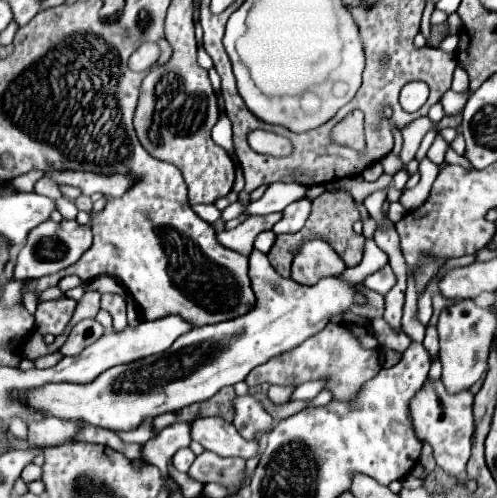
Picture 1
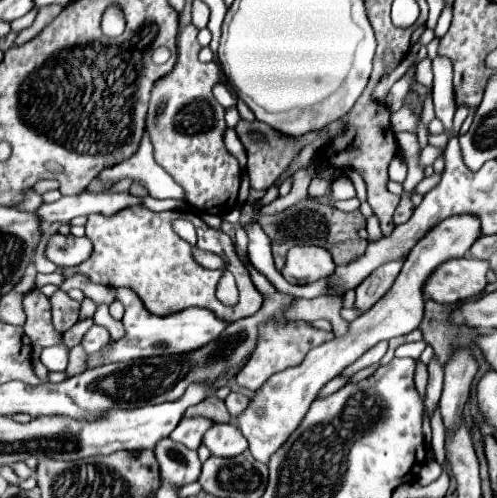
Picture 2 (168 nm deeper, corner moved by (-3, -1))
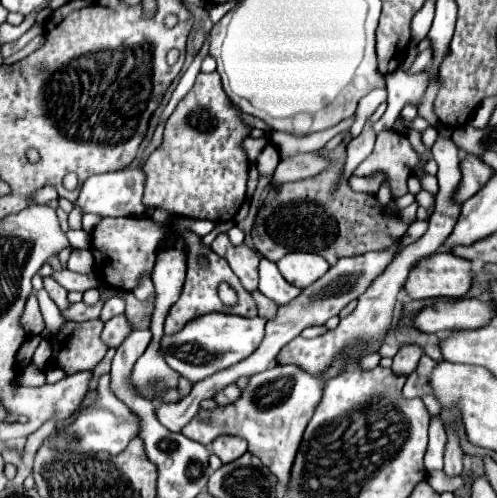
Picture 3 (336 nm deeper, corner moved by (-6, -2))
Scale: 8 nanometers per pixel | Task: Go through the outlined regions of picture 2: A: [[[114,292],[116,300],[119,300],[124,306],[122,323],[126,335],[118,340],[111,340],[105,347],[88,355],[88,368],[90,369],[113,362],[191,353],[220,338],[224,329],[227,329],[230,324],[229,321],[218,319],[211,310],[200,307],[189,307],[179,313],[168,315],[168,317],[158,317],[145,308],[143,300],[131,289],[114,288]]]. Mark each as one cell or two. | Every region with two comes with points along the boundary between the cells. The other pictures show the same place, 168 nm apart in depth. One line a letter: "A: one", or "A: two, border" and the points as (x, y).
A: one

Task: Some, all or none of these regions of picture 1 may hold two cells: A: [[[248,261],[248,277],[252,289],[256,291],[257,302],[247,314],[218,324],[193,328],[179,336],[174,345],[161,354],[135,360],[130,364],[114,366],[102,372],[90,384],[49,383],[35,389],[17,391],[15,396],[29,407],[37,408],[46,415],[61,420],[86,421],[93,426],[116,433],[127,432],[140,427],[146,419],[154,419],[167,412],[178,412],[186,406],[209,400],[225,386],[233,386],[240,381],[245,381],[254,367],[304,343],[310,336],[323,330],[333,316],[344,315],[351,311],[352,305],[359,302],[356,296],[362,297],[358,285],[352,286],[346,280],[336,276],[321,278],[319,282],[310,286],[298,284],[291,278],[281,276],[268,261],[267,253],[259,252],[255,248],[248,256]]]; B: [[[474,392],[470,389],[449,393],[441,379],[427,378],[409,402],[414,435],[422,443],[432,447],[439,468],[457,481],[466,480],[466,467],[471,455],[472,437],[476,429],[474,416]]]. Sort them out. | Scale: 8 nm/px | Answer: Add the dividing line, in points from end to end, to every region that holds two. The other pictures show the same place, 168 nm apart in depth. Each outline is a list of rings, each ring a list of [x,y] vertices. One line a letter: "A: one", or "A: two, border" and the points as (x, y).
A: one
B: one

